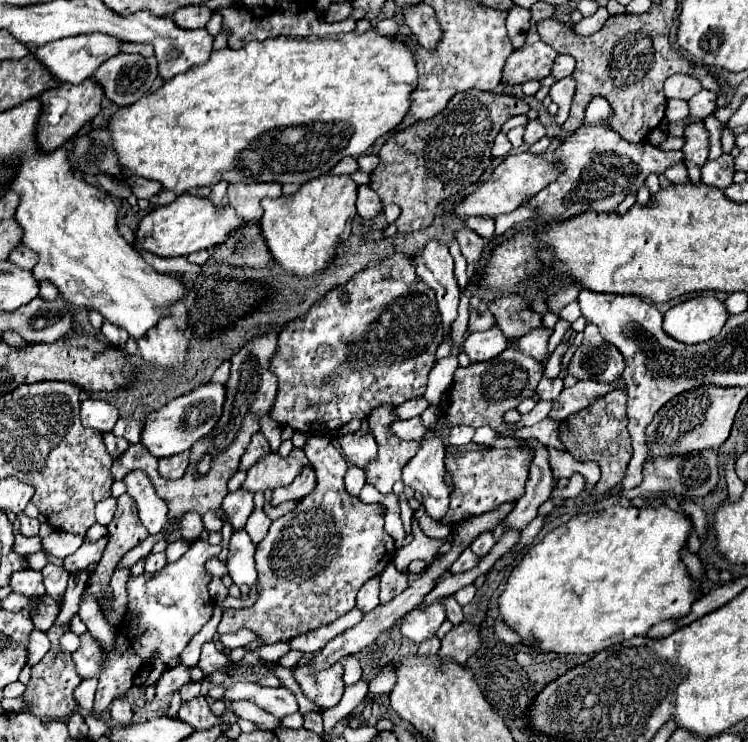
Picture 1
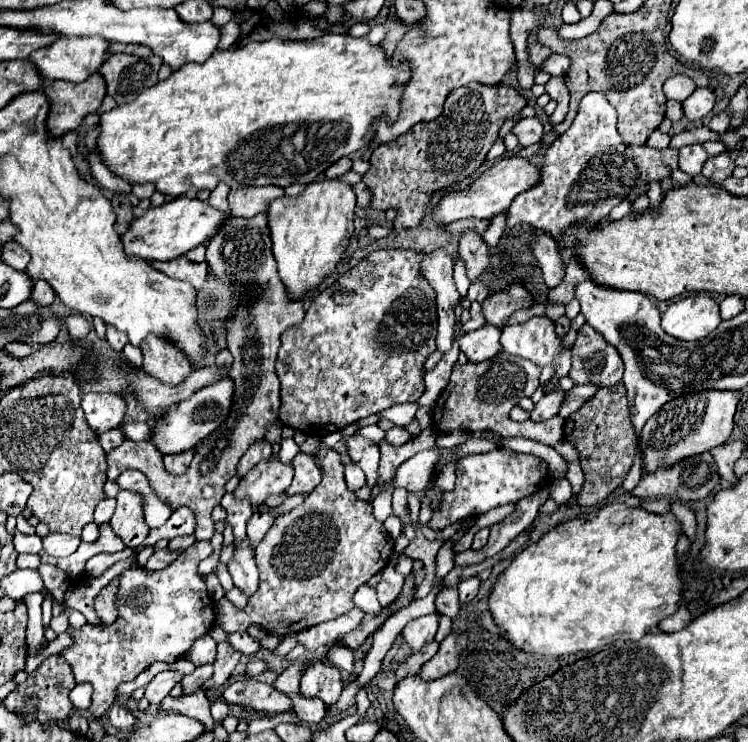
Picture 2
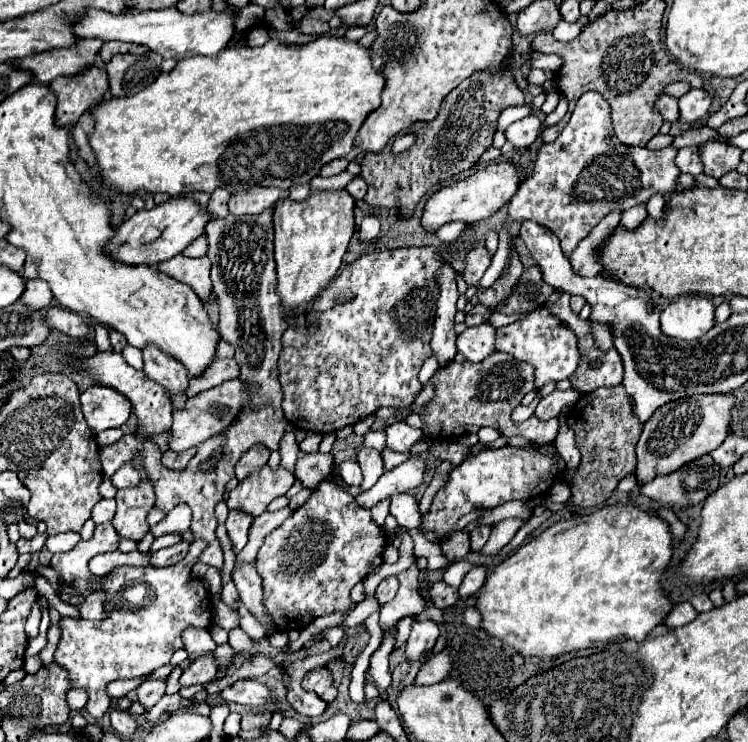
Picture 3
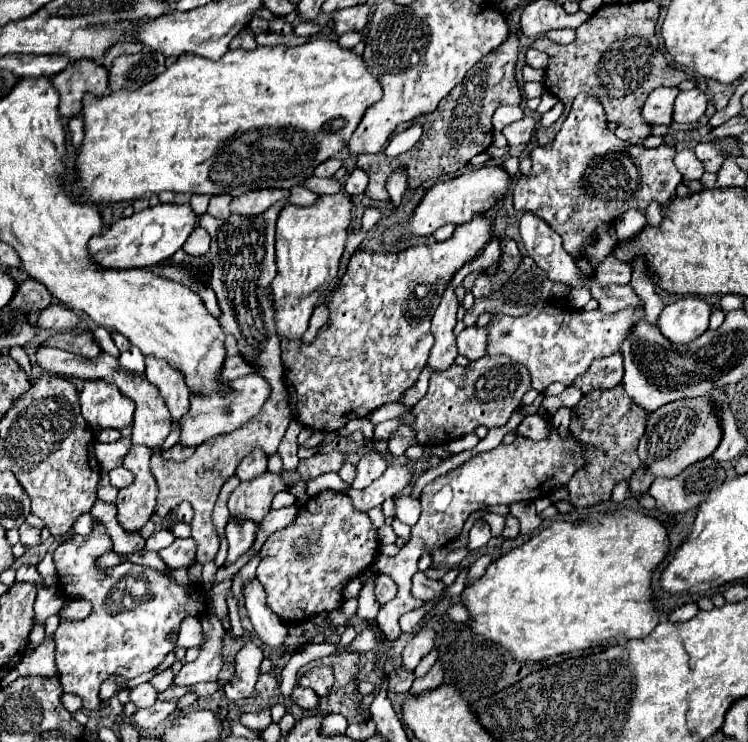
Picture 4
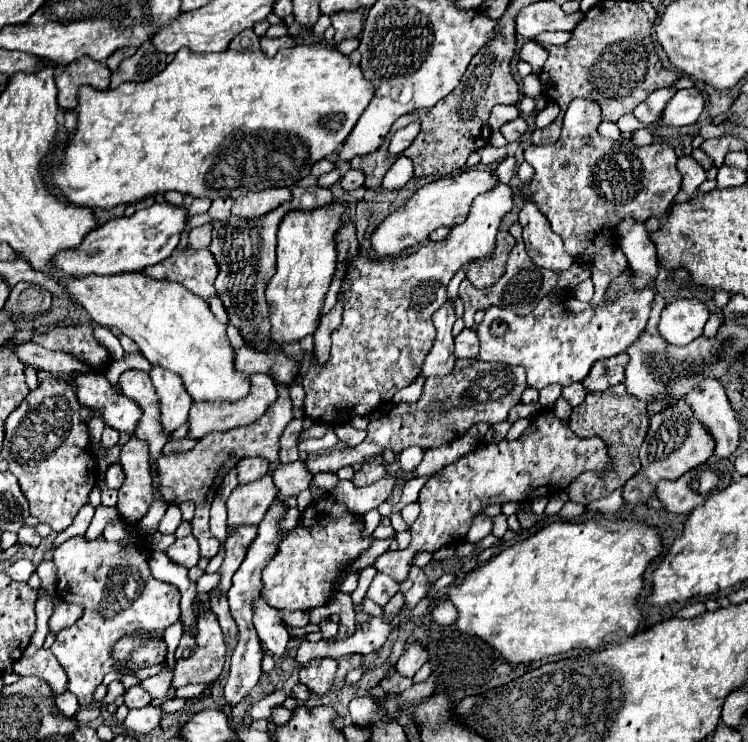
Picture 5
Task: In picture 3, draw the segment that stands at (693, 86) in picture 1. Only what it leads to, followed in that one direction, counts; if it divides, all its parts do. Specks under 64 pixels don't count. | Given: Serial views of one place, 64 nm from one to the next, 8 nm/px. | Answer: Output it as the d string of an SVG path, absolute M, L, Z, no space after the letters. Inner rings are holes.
M674 82L674 84L668 84L668 86L664 88L664 94L672 96L672 98L680 98L680 96L684 96L684 92L688 92L688 90L690 90L690 84L688 84L688 82Z

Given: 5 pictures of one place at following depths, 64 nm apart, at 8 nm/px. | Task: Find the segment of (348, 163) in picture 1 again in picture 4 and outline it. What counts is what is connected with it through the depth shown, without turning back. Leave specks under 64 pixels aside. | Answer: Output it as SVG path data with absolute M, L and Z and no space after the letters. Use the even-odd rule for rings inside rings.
M330 158L330 160L326 160L324 164L320 164L318 168L316 168L316 176L320 176L320 178L332 178L338 170L342 168L342 160L338 160L338 158Z

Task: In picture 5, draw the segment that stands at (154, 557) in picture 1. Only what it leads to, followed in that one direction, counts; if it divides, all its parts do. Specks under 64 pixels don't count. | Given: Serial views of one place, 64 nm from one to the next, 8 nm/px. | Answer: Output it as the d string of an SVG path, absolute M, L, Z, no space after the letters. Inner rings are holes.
M186 536L186 538L178 538L168 550L166 556L176 562L182 564L186 568L192 568L198 564L200 560L200 550L198 550L198 542L194 536Z

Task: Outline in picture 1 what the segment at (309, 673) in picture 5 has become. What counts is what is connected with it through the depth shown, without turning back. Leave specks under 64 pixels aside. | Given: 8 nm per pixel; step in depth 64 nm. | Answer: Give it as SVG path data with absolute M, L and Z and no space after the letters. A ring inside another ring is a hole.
M300 664L294 668L294 678L298 680L306 698L314 700L322 708L332 708L340 702L344 694L343 682L344 666L334 664L324 672L308 672L308 664Z

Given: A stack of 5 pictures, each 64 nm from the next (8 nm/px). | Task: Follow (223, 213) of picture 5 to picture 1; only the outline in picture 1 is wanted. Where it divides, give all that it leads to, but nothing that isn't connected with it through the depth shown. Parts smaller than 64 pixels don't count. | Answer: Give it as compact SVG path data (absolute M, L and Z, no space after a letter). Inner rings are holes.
M220 180L218 184L214 184L214 186L212 186L212 194L210 194L210 200L212 200L216 206L224 206L224 204L228 204L226 186L228 186L228 182L224 182L224 180Z

